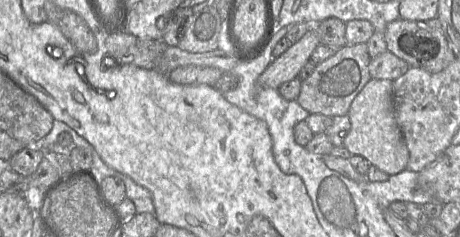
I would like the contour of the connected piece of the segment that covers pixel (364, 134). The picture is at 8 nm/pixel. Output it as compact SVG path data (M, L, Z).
M371 78L353 99L347 114L351 128L343 145L352 155L362 156L390 176L407 170L409 160L408 148L394 116L392 82Z

